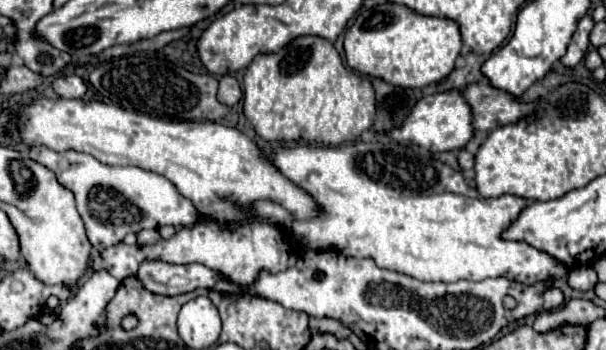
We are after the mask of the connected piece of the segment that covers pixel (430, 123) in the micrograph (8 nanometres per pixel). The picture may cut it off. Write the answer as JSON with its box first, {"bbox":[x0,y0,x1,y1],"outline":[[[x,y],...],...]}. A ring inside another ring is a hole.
{"bbox":[387,91,473,153],"outline":[[[449,91],[449,93],[437,93],[429,97],[421,97],[411,113],[405,117],[405,121],[387,131],[387,137],[395,143],[415,143],[421,149],[427,149],[431,153],[439,151],[455,151],[473,137],[473,127],[471,127],[471,109],[467,103],[463,103],[461,93]]]}

